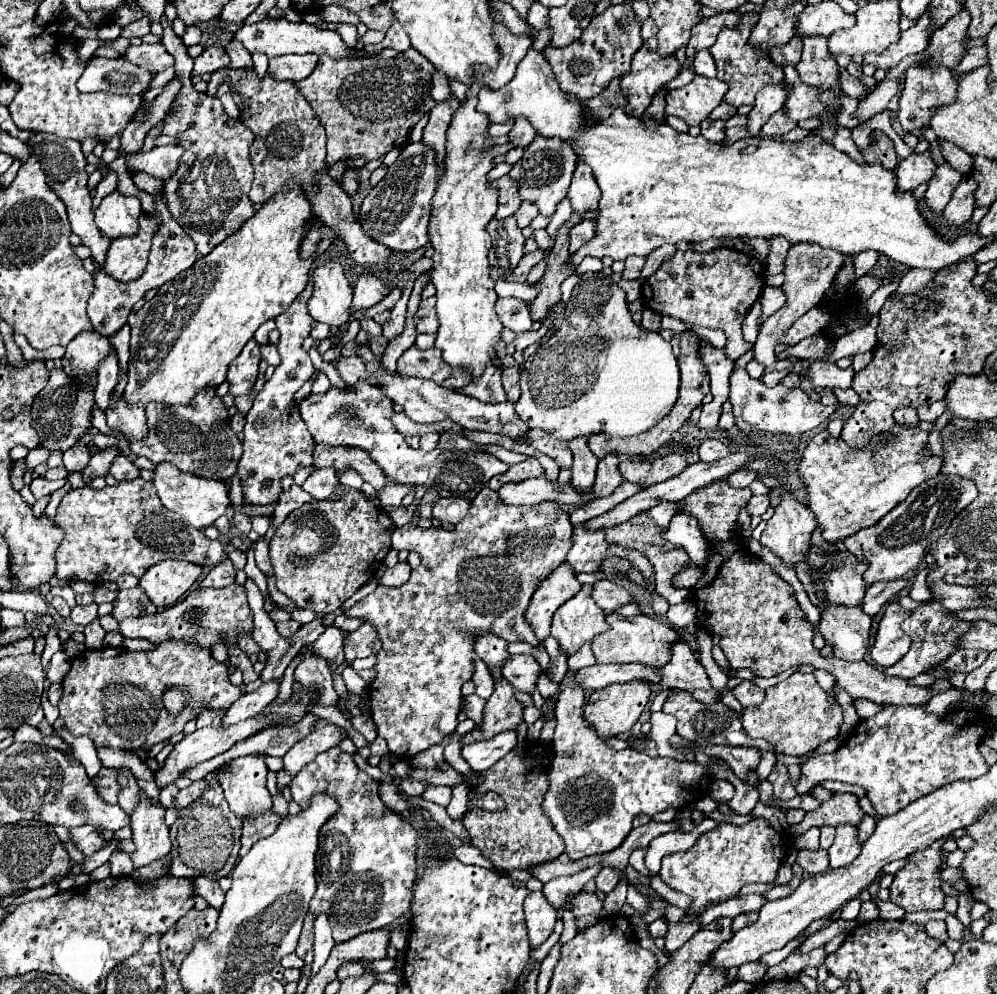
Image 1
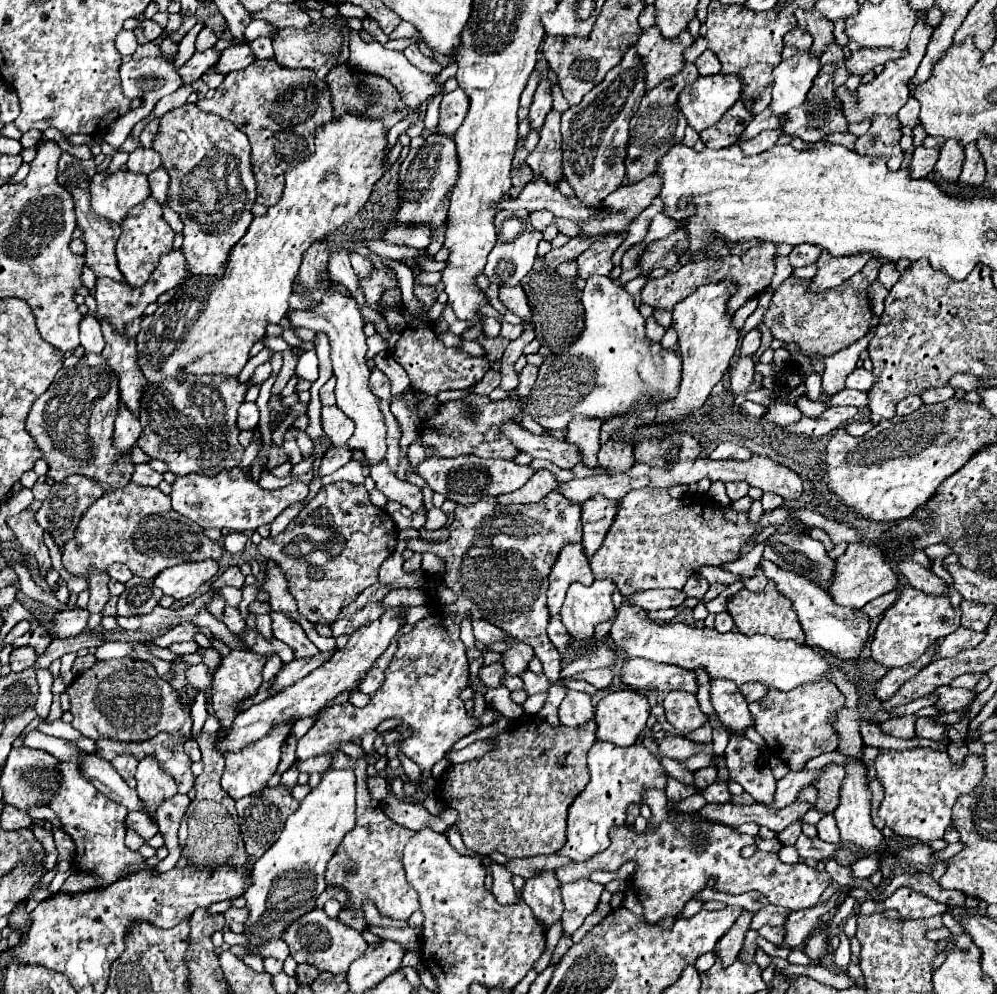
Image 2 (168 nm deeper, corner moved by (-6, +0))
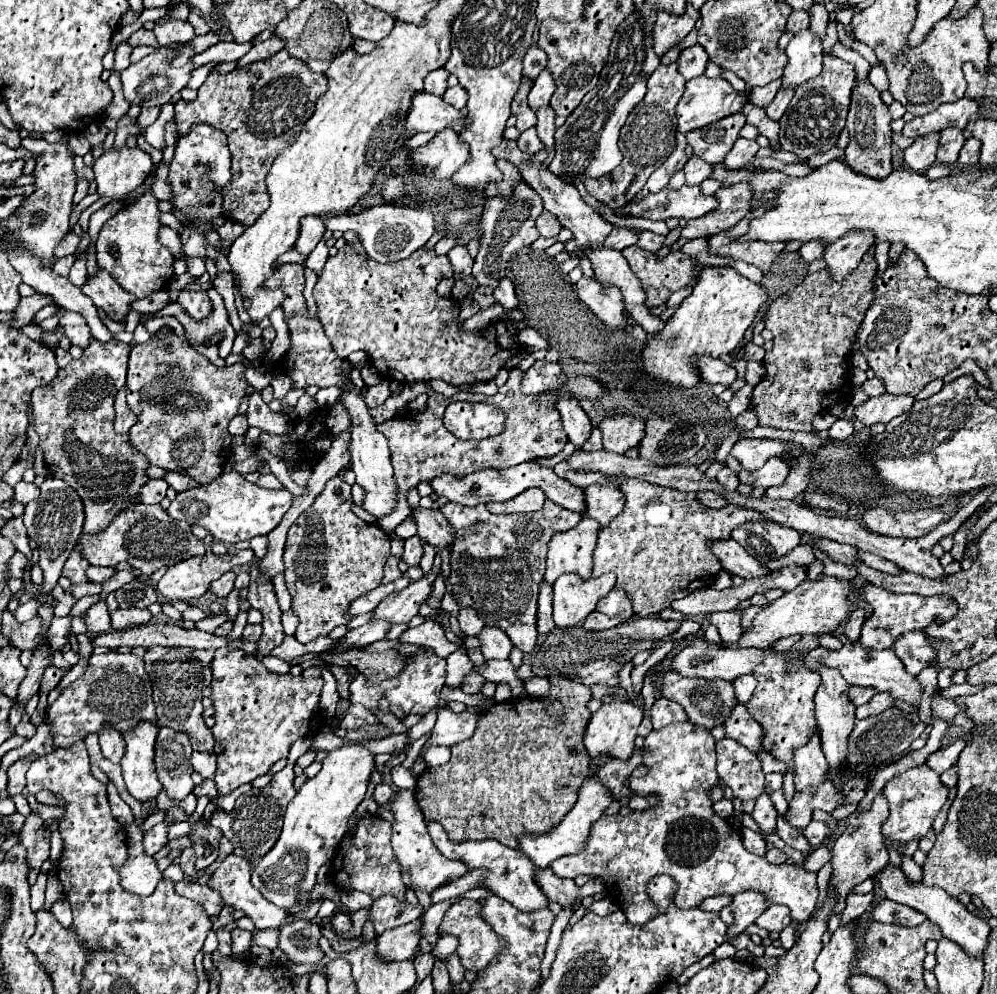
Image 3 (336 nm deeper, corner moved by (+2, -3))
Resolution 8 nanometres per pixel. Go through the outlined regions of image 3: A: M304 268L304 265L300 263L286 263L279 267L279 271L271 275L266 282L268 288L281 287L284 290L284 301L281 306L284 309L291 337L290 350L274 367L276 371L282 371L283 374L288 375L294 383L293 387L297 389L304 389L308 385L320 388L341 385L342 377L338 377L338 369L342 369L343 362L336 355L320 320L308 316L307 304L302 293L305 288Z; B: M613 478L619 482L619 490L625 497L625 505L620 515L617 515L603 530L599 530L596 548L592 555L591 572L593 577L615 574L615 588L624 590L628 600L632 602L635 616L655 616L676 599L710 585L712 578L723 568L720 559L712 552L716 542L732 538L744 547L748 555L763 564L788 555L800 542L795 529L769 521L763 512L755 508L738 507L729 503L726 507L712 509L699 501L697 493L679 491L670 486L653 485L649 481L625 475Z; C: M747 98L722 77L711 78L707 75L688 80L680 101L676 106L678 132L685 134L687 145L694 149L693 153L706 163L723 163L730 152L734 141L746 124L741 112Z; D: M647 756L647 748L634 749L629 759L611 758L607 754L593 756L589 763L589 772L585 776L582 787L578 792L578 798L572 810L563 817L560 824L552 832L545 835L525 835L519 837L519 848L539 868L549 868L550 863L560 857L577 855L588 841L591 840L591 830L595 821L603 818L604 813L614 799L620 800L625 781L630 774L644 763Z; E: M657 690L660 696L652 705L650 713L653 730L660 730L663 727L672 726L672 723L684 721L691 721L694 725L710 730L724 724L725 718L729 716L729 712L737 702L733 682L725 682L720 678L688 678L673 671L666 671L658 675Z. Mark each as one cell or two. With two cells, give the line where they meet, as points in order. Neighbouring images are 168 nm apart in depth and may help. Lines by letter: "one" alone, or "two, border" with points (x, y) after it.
A: one
B: two, border (769, 521), (744, 522), (731, 533), (732, 537)
C: two, border (740, 112), (733, 112), (705, 126), (690, 130), (685, 134)
D: two, border (611, 758), (598, 770), (597, 775), (610, 789), (615, 798)
E: two, border (660, 696), (675, 700), (689, 720)

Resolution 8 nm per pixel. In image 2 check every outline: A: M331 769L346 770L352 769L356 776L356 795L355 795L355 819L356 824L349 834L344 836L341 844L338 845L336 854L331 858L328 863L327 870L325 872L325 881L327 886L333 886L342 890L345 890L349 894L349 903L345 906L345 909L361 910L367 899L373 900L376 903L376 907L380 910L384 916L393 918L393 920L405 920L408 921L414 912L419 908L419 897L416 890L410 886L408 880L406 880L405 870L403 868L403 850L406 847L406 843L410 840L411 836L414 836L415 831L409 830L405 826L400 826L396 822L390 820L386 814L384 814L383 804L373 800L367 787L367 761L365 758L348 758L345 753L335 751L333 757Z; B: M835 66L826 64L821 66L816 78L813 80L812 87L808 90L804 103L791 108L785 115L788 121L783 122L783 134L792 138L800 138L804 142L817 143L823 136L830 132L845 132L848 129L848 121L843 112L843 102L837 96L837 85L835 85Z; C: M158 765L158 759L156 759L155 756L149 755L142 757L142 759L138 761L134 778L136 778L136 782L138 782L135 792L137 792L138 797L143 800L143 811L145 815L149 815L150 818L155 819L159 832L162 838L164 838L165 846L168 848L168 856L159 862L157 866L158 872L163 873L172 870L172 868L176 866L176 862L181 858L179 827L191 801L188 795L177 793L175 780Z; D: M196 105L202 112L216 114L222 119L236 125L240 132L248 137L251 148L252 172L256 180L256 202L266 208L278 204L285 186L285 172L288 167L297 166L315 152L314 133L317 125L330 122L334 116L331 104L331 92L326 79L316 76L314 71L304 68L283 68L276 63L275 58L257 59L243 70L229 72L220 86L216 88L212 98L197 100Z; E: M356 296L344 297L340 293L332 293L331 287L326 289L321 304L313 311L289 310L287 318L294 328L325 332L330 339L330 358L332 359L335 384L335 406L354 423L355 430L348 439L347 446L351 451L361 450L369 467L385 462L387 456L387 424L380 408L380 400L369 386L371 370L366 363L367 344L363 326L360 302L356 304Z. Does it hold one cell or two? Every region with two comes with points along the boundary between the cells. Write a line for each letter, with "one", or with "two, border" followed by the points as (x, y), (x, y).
A: one
B: one
C: two, border (177, 793), (167, 797), (159, 805), (154, 811), (154, 817)
D: one
E: one

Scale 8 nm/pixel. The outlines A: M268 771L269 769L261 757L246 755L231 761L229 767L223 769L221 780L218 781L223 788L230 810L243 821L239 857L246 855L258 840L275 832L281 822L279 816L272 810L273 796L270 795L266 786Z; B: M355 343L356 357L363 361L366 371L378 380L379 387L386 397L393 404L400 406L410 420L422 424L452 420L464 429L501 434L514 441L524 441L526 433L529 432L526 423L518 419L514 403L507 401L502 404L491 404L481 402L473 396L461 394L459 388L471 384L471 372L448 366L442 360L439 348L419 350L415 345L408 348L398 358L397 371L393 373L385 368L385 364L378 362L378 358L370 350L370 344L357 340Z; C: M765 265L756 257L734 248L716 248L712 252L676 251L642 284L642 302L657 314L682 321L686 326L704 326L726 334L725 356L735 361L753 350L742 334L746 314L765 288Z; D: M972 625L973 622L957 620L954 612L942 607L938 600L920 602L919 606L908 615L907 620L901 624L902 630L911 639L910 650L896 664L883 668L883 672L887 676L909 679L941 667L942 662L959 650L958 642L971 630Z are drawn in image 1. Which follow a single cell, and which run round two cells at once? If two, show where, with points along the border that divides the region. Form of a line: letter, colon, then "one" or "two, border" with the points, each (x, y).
A: two, border (271, 809), (250, 820), (243, 821)
B: two, border (396, 371), (407, 375), (424, 377), (458, 391)
C: one
D: one

